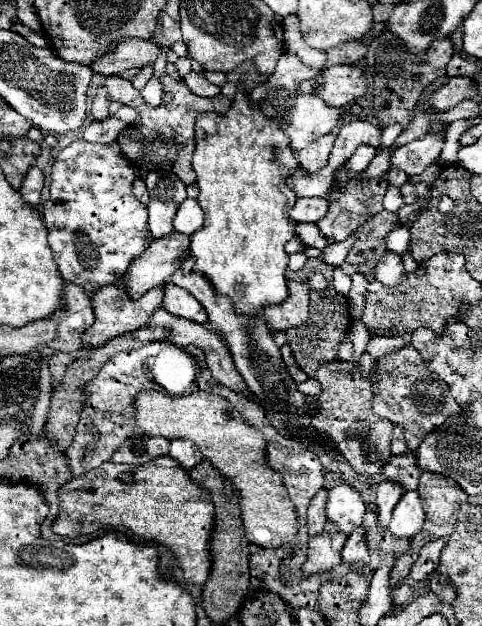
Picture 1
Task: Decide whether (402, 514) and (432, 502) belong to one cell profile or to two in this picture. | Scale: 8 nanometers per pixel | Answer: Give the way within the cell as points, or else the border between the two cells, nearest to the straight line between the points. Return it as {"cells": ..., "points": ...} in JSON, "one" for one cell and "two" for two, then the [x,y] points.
{"cells":"two","points":[[410,540],[417,533],[421,532],[426,519],[420,493],[417,490]]}

